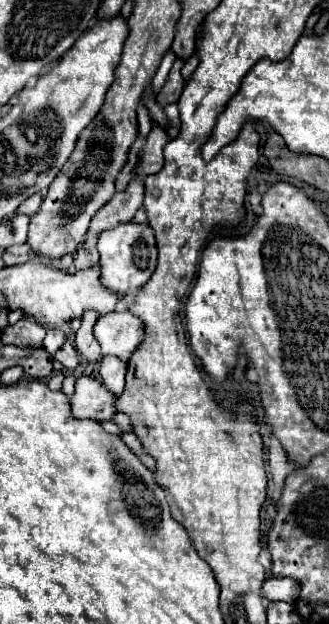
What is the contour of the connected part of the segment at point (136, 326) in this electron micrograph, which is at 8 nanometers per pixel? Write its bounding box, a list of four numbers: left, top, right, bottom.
[94,313,144,363]

